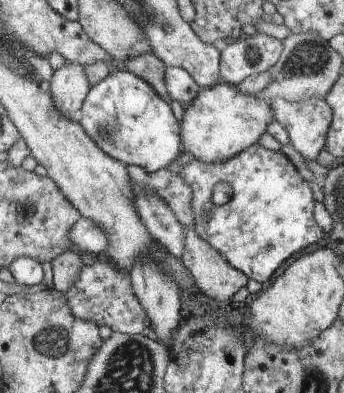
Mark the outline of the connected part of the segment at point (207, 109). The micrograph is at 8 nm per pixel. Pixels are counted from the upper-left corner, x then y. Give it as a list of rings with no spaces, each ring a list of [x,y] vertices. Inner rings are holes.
[[[220,83],[211,89],[201,90],[191,106],[186,107],[180,125],[182,126],[182,150],[190,153],[194,159],[207,164],[219,164],[235,158],[247,148],[259,142],[259,138],[267,131],[267,126],[275,121],[275,112],[270,104],[257,98],[257,95],[247,96],[239,92],[235,85]]]

